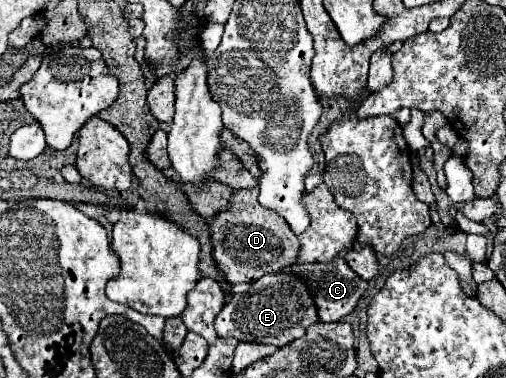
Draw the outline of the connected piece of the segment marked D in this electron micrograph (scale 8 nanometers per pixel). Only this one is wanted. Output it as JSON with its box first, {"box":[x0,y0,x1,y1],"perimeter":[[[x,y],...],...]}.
{"box":[211,188,297,284],"perimeter":[[[259,188],[237,190],[231,198],[231,208],[219,212],[211,220],[211,242],[215,244],[215,260],[217,266],[225,272],[225,280],[231,284],[251,284],[265,274],[283,270],[297,258],[297,236],[279,214],[263,208],[257,196]]]}

